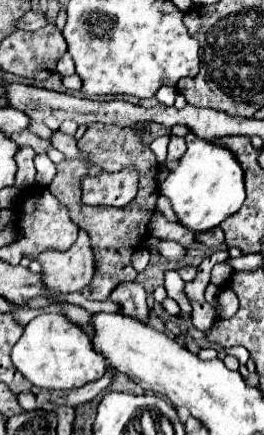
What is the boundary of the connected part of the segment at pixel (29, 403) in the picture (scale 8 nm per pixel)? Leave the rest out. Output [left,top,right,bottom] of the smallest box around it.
[17,392,37,412]

